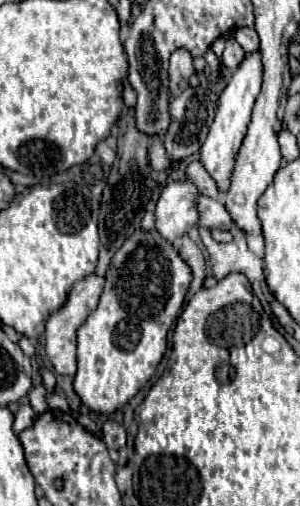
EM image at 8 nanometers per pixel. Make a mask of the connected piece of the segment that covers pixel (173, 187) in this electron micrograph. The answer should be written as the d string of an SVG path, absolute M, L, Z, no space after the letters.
M187 180L169 182L155 206L155 228L167 240L175 242L179 236L187 234L191 226L197 224L195 200L199 192Z

